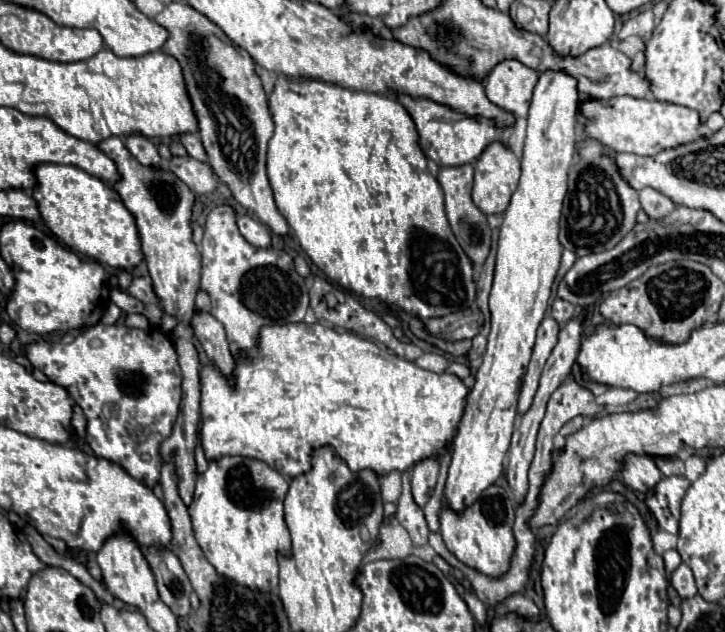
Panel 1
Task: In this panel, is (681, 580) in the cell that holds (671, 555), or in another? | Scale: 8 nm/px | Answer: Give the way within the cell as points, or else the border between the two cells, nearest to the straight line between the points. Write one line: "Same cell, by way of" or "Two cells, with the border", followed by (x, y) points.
Two cells, with the border (668, 576), (671, 575), (671, 573), (674, 570), (676, 570), (676, 568), (678, 568), (680, 564), (683, 563)

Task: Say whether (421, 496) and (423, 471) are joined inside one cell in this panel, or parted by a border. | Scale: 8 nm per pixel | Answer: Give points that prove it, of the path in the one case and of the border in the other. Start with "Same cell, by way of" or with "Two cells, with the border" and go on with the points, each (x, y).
Same cell, by way of (421, 484)

